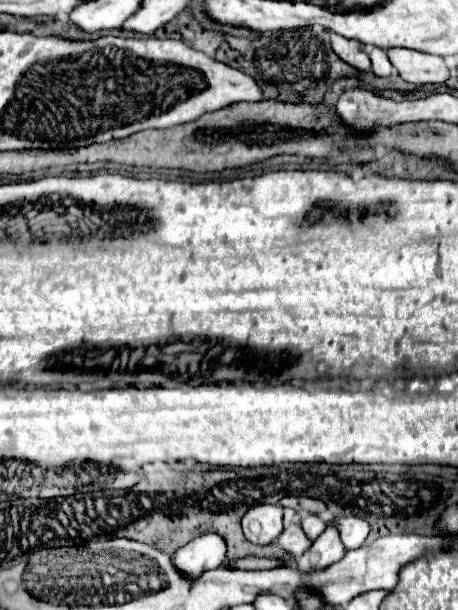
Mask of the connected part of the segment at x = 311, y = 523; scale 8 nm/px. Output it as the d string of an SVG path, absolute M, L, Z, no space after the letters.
M315 515L303 517L303 519L301 519L301 527L303 527L305 535L307 535L311 541L315 541L315 539L325 531L325 523L323 523L319 517L315 517Z

